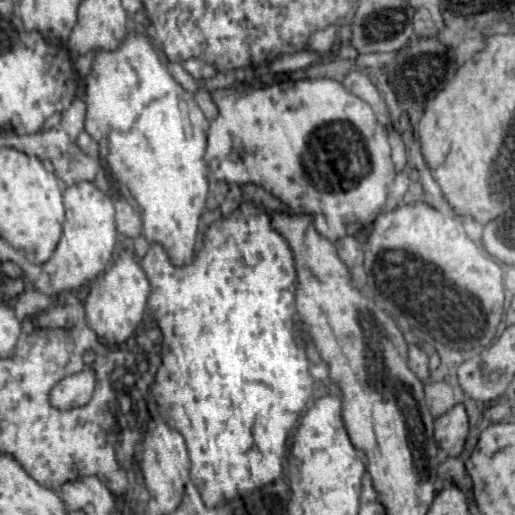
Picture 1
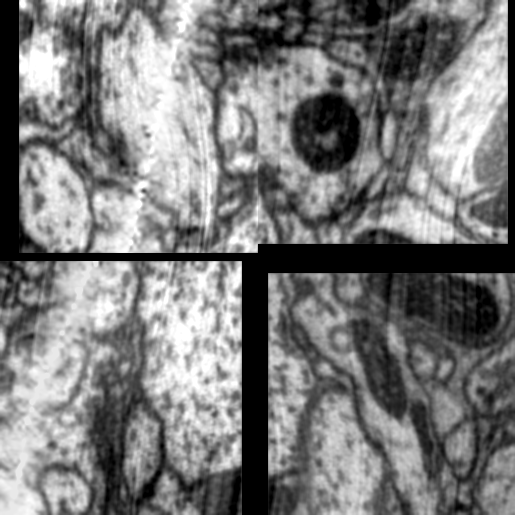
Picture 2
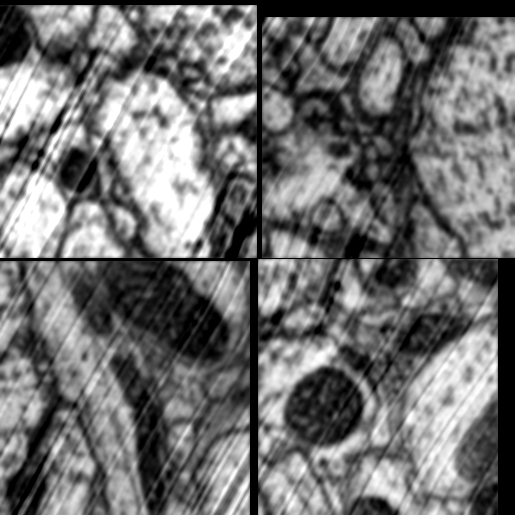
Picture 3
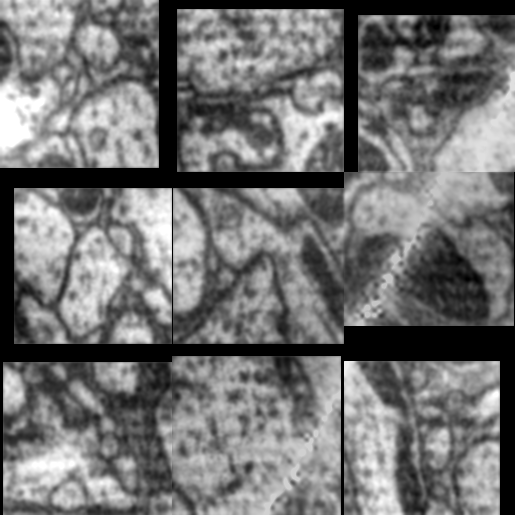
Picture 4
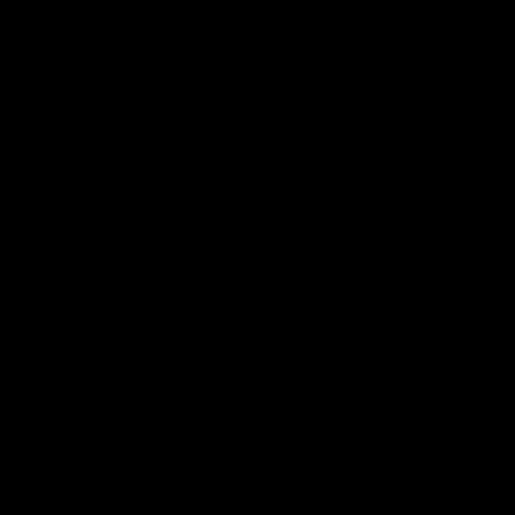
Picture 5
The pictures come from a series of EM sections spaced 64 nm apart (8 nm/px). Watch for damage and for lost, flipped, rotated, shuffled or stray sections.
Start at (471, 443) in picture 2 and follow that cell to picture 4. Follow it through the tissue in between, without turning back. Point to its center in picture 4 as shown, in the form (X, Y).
(437, 444)

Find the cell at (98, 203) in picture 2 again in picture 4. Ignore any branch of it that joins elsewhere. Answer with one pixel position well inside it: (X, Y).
(96, 271)

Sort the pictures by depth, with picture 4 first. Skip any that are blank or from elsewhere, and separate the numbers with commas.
4, 3, 1, 2

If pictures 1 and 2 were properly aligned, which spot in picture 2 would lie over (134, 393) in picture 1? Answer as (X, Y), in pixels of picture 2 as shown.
(119, 389)

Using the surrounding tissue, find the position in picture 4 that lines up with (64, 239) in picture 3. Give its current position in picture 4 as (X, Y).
(70, 259)

